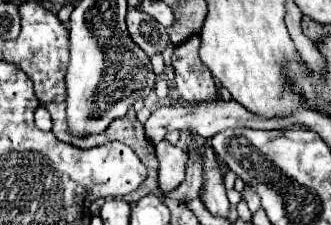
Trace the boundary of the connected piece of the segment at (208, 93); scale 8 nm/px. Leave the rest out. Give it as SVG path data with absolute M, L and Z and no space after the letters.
M192 35L178 47L174 47L172 65L176 71L176 93L188 103L216 101L218 89L212 73L198 57L200 37Z

